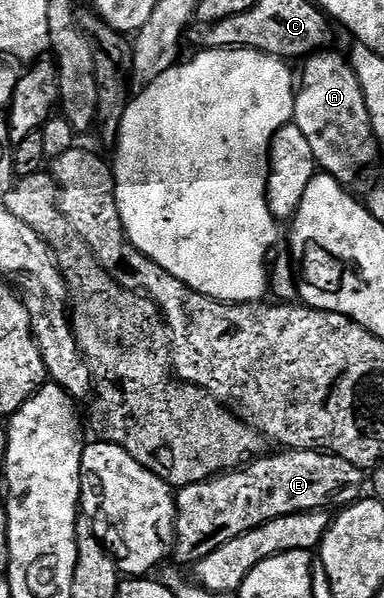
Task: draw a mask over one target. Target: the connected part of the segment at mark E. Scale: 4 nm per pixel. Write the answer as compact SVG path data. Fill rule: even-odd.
M284 449L279 453L283 454L271 454L268 458L257 459L256 462L248 461L247 467L244 465L242 468L229 470L225 474L207 478L203 482L182 487L175 495L173 558L179 562L188 562L188 564L200 562L205 560L205 556L209 556L209 552L217 552L217 548L221 548L221 544L229 544L229 540L237 540L237 536L241 536L269 520L277 520L281 516L300 514L310 510L330 511L331 506L335 506L334 508L350 506L364 493L364 471L349 464L349 460L341 460L336 454L322 450Z

